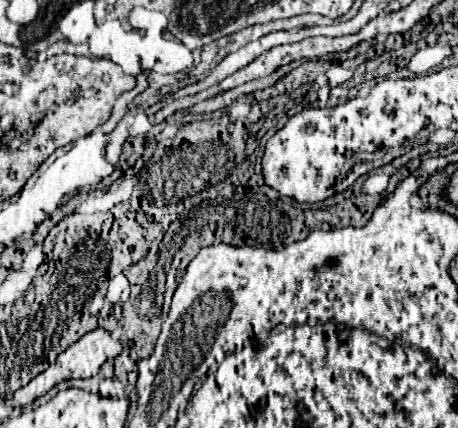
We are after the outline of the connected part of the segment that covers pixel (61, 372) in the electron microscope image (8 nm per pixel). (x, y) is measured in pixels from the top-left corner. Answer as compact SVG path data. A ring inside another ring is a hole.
M98 327L98 329L90 331L90 333L86 333L82 339L78 339L74 345L70 345L64 353L60 353L60 355L56 357L56 361L54 361L44 373L40 373L38 377L34 377L26 387L18 389L18 391L14 393L14 403L22 407L22 405L32 403L36 397L42 397L44 393L48 393L48 391L50 391L54 385L58 385L60 381L66 381L66 379L80 379L80 377L92 377L92 375L98 373L98 369L102 367L102 363L104 363L106 359L114 359L114 357L118 357L120 353L122 353L122 341L120 341L120 339L114 339L112 333L106 331L104 327Z

